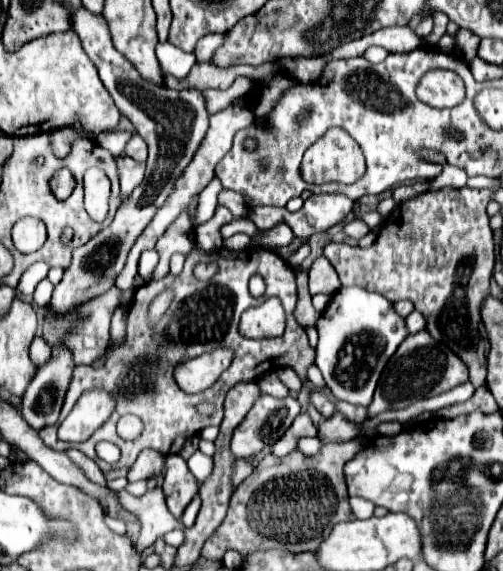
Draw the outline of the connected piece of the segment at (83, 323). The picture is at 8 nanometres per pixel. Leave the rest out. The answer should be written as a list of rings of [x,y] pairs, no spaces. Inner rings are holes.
[[[112,289],[112,291],[106,291],[106,295],[100,295],[98,299],[84,303],[82,307],[78,307],[78,311],[72,311],[70,315],[64,315],[64,317],[54,317],[48,309],[46,325],[44,325],[44,339],[50,345],[54,345],[56,341],[66,343],[66,347],[70,347],[70,351],[74,351],[76,365],[92,365],[108,347],[110,319],[112,319],[112,313],[116,311],[118,303],[120,303],[120,291]]]

